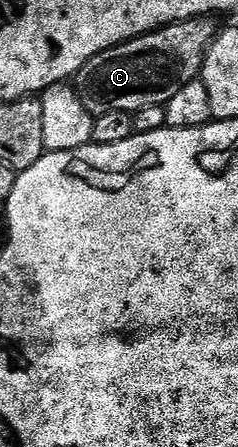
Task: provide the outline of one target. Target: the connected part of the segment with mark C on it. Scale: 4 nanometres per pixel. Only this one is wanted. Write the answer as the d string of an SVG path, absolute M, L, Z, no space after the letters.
M211 17L198 19L186 19L180 23L171 23L167 27L159 27L156 31L150 31L136 39L117 45L113 49L105 49L105 53L95 54L74 77L73 86L81 97L85 109L90 115L97 116L110 111L130 111L145 109L145 105L166 105L189 81L200 78L203 70L203 62L212 41L217 34L216 20Z

